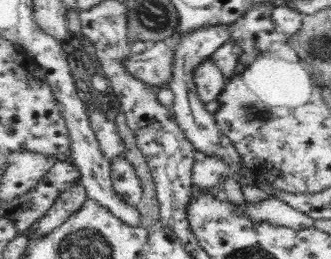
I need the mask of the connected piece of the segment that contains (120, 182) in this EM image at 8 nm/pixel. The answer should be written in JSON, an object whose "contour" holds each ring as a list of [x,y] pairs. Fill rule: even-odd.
{"contour":[[[119,156],[117,159],[113,158],[109,164],[111,167],[112,185],[116,193],[131,206],[136,206],[141,202],[141,181],[133,166]]]}

